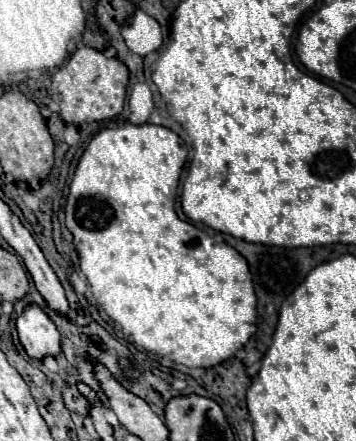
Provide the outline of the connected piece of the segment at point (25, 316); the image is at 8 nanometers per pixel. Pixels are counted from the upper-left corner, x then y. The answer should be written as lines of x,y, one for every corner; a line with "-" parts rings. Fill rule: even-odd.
35,303
27,305
23,313
17,317
17,331
27,355
33,359
43,359
61,351
59,331
55,323

